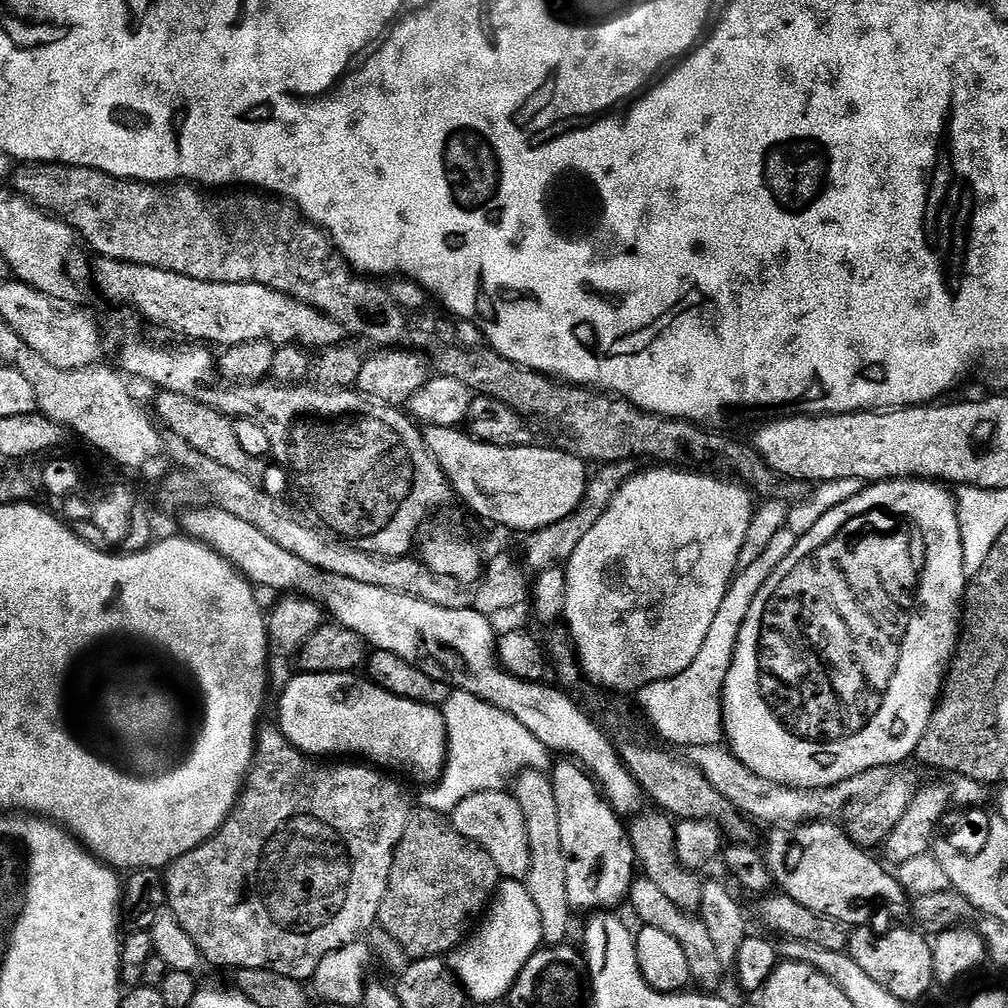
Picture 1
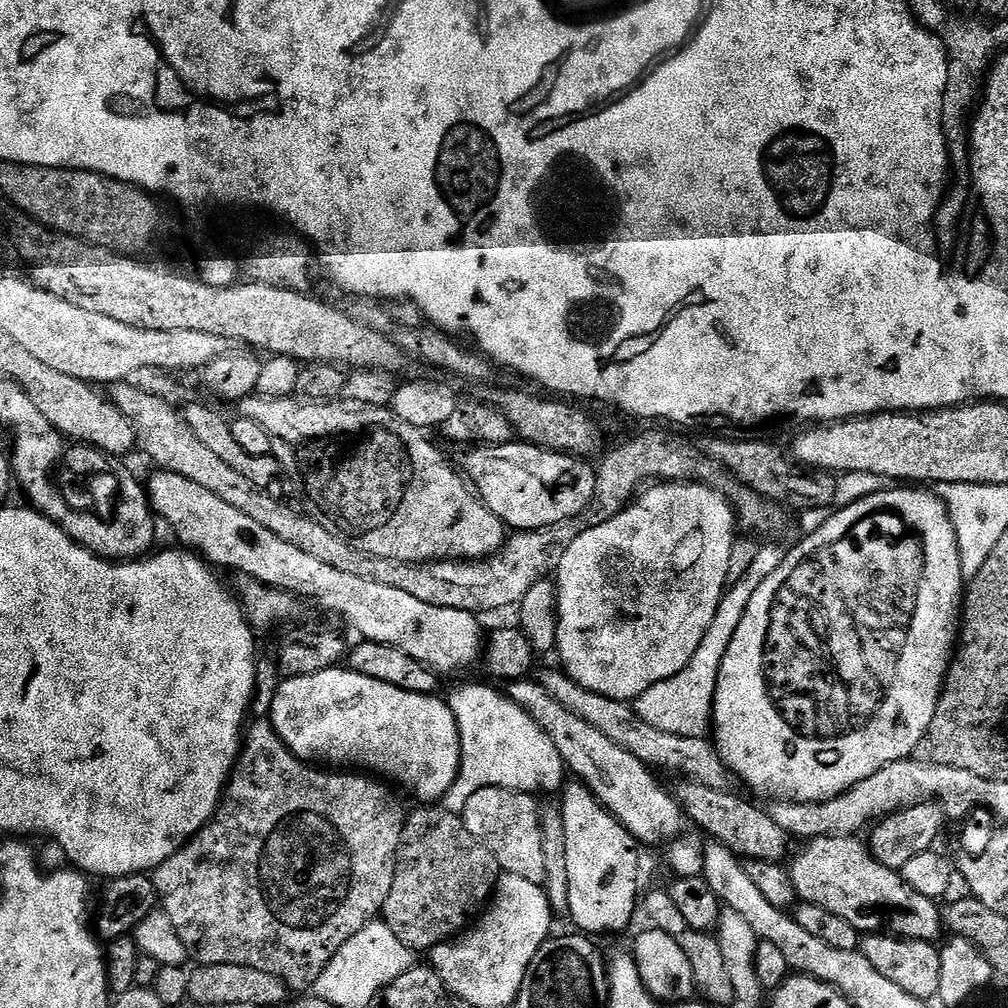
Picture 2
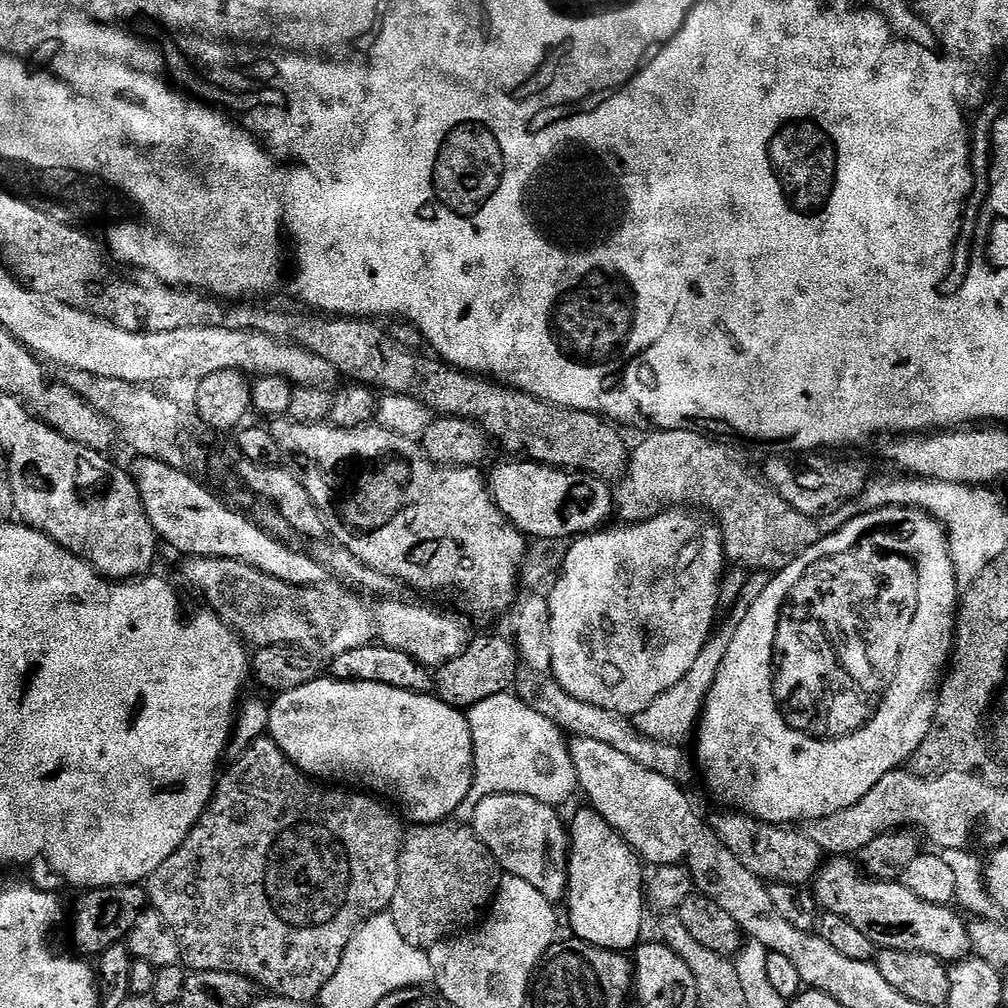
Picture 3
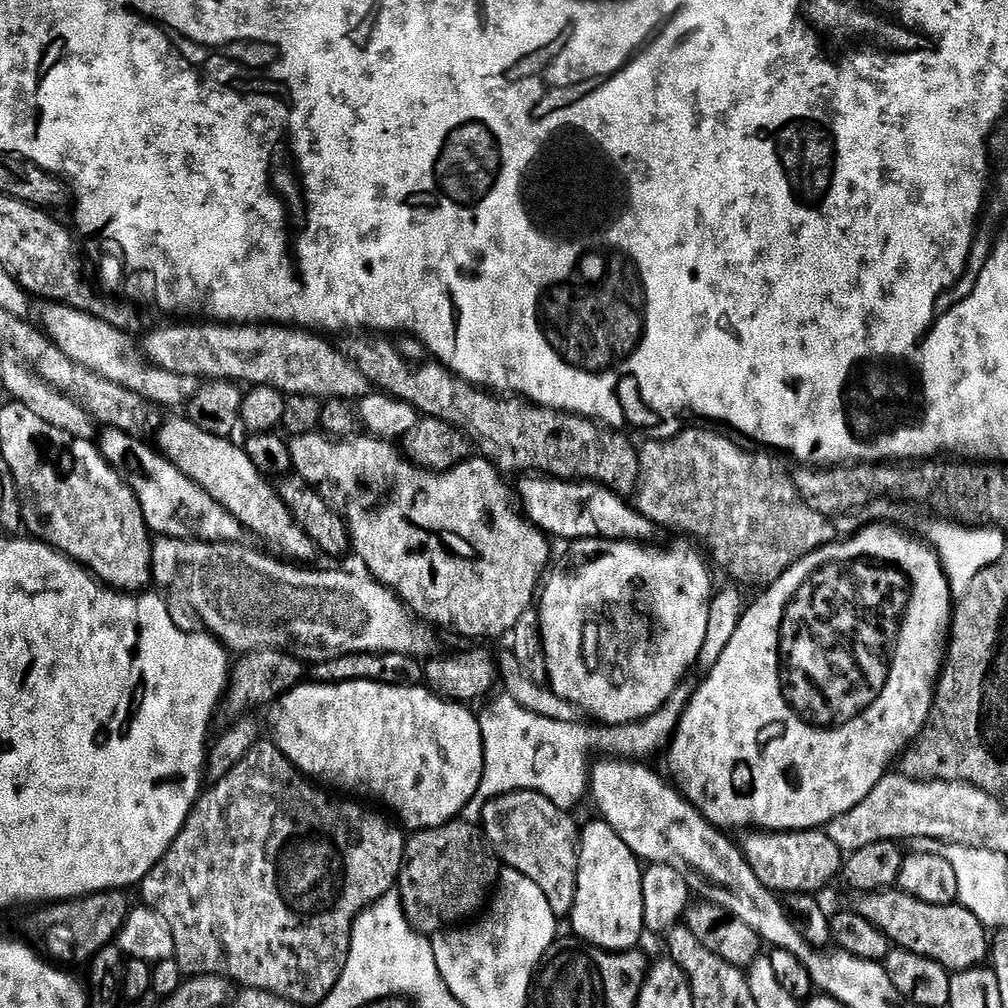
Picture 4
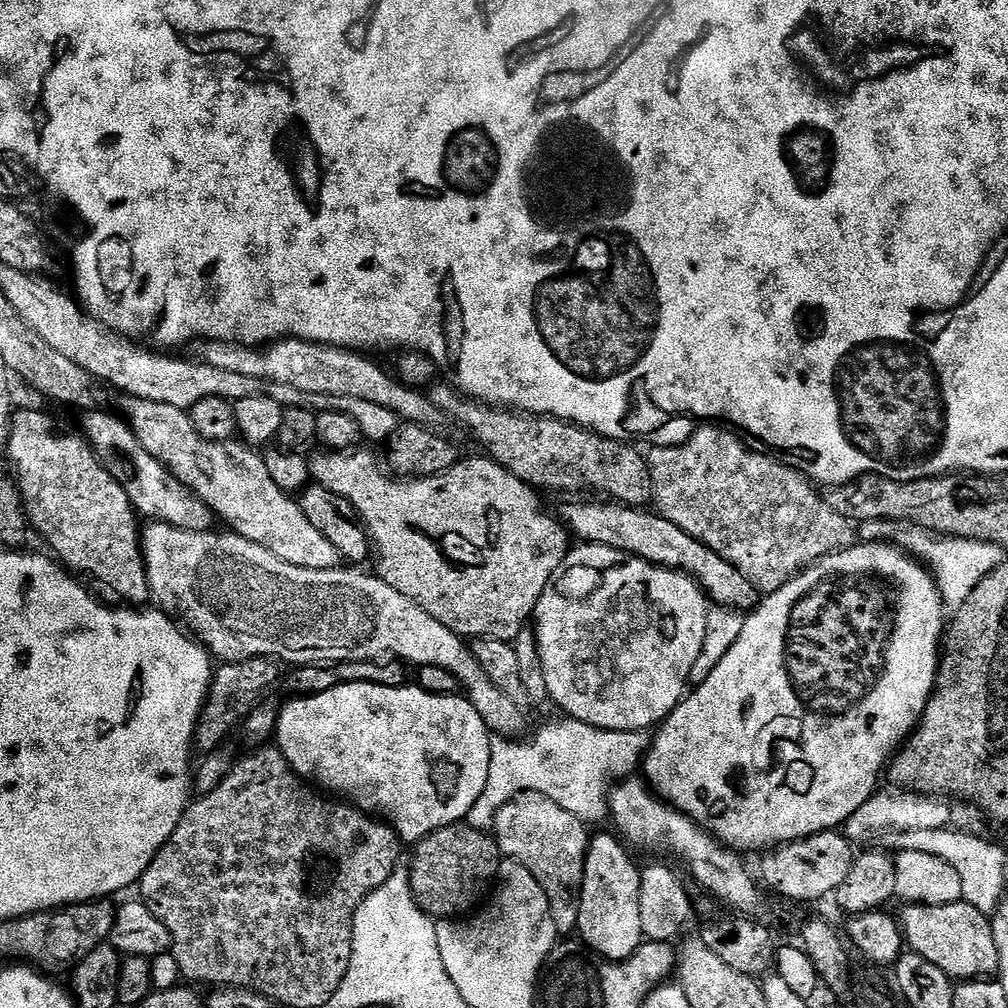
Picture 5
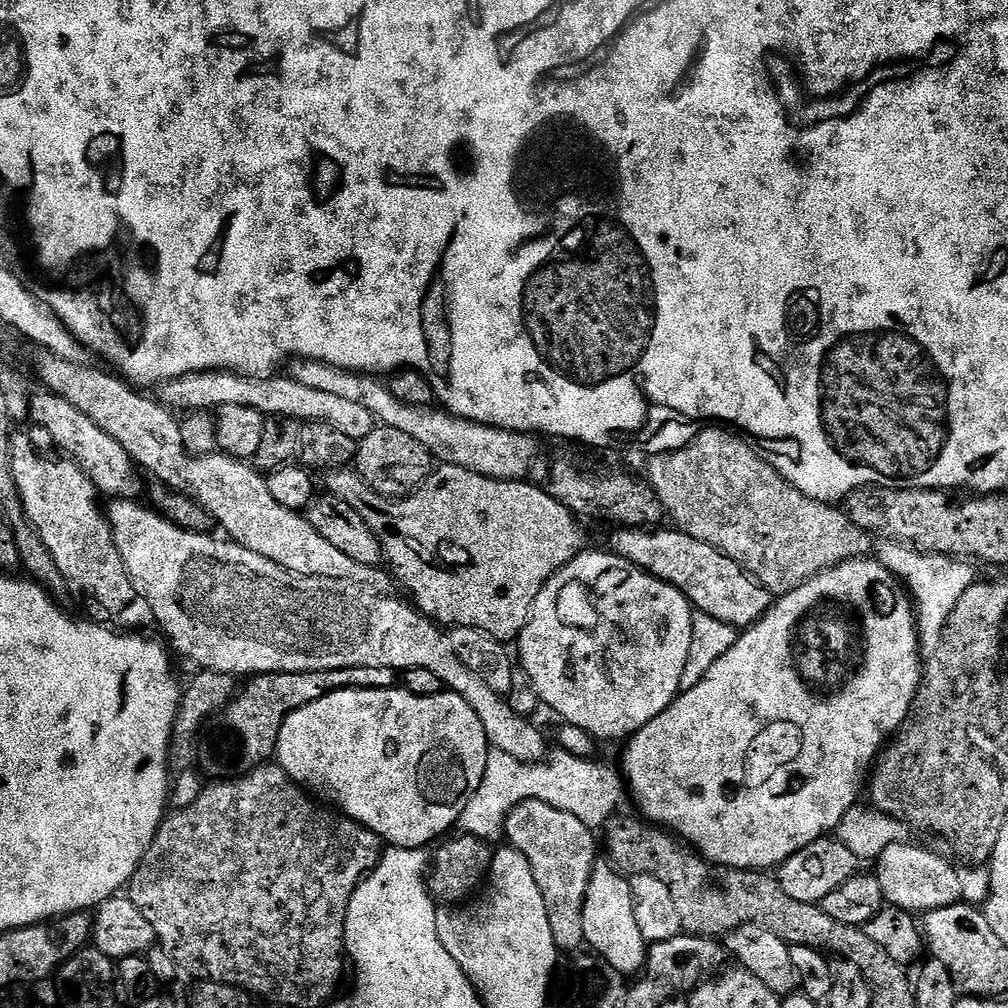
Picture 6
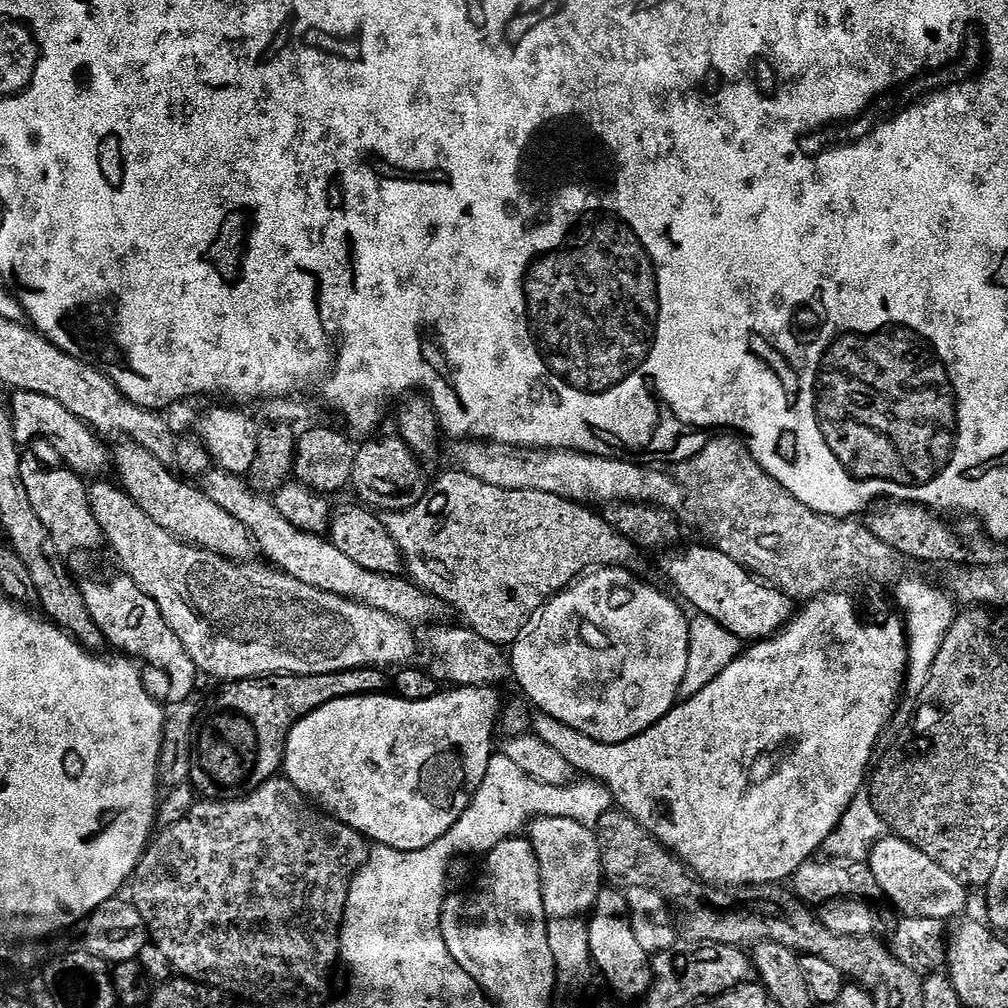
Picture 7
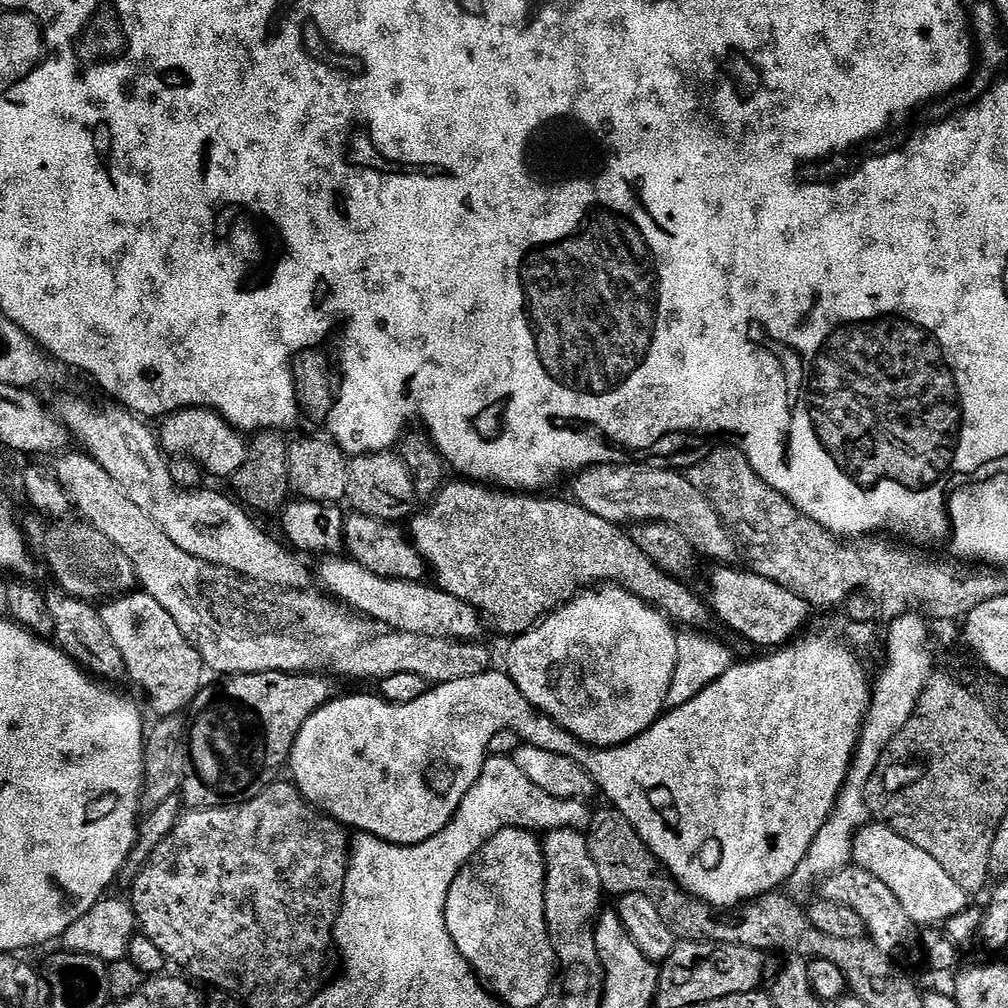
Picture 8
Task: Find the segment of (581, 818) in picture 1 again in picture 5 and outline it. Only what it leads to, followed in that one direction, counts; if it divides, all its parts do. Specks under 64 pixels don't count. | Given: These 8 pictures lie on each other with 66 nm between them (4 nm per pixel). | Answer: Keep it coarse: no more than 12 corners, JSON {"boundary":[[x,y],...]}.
{"boundary":[[589,839],[576,927],[597,957],[646,940],[641,869],[625,841]]}

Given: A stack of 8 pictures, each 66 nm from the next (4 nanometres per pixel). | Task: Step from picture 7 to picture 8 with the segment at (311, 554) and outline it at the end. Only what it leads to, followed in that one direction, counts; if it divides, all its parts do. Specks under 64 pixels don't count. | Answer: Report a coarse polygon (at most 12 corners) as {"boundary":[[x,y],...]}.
{"boundary":[[340,554],[325,589],[393,632],[479,637],[481,612],[438,586]]}

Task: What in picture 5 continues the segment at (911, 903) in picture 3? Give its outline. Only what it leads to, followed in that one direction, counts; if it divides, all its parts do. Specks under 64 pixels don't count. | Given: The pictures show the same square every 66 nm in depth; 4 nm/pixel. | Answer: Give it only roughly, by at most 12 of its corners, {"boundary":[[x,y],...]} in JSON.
{"boundary":[[964,903],[908,904],[907,947],[953,982],[999,973],[992,921]]}

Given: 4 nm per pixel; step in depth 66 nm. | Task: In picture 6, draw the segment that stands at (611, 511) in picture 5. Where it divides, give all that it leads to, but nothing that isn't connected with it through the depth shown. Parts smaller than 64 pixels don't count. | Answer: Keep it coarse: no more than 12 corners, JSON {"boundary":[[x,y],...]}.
{"boundary":[[620,526],[614,555],[737,630],[772,593],[741,564],[675,527]]}

